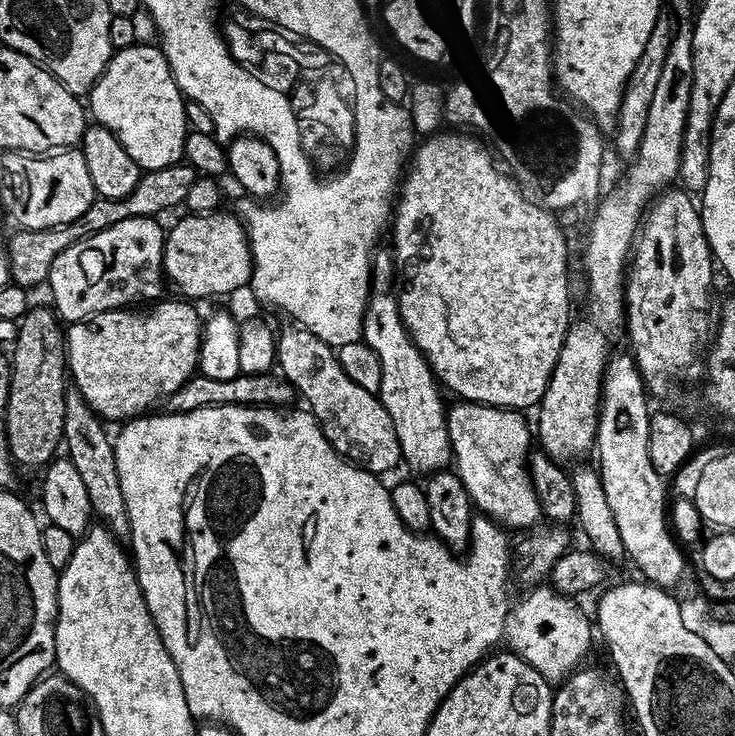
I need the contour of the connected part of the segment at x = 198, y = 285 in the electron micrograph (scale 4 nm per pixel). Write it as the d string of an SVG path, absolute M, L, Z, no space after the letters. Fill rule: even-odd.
M225 210L208 212L205 216L184 214L164 238L164 276L180 287L179 295L189 301L207 296L228 296L239 288L247 289L252 278L252 251L239 215Z

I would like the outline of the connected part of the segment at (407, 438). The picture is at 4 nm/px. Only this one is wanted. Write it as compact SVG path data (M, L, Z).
M378 288L368 297L362 337L363 342L368 344L370 350L376 352L381 360L381 386L378 397L394 420L403 463L408 463L414 471L424 472L423 474L439 472L453 463L446 403L444 404L443 398L440 397L441 389L432 374L428 359L418 350L412 335L402 322L397 293L393 289L391 292L388 288Z

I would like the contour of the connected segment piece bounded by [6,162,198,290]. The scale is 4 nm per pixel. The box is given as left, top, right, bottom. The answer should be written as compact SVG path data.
M187 162L153 168L141 174L138 178L138 186L134 186L134 190L130 190L126 198L117 200L97 198L87 208L86 214L76 219L74 223L53 230L19 229L11 238L9 246L6 246L11 266L11 281L22 288L35 289L34 286L40 284L42 286L47 281L54 258L74 242L93 236L95 233L114 226L114 222L122 222L131 216L160 218L163 217L163 212L168 212L171 208L179 209L184 203L186 193L190 191L190 186L194 186L197 175L196 169Z

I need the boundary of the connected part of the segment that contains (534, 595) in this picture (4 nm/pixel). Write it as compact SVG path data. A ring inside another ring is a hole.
M536 586L531 589L529 596L524 596L520 600L520 604L516 604L512 608L512 625L508 628L508 640L511 651L515 652L530 666L534 666L534 670L538 670L538 674L542 674L542 678L546 678L549 684L559 686L585 663L584 655L588 652L588 647L592 644L592 632L594 636L594 624L591 619L584 617L584 612L579 608L575 599L567 596L561 596L555 588L551 586Z

